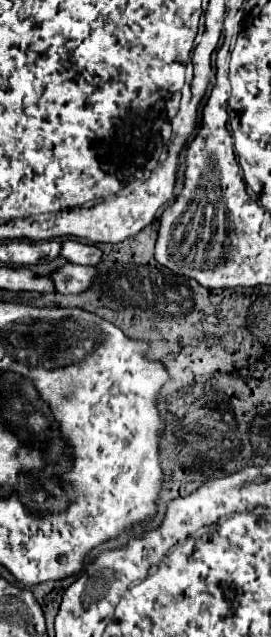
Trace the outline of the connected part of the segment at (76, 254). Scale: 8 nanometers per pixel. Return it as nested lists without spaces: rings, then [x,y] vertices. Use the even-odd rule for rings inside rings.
[[[63,241],[61,257],[77,265],[97,265],[97,259],[101,259],[101,251],[97,251],[97,247],[93,245],[85,245],[79,241]]]

